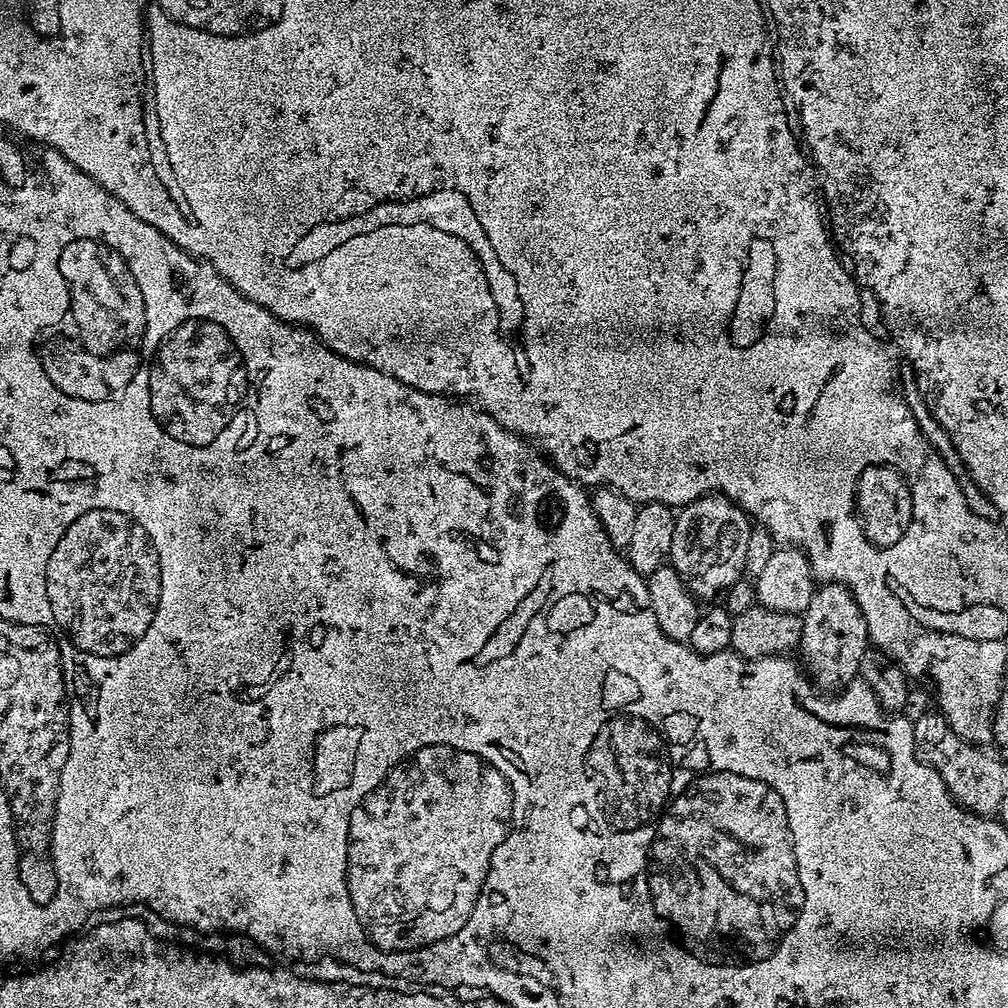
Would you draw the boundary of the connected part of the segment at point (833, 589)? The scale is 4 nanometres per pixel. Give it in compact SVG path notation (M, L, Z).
M821 583L810 598L810 606L802 619L804 625L798 652L804 655L803 667L809 673L816 672L815 683L824 688L832 688L835 684L851 685L860 671L860 659L870 648L866 618L852 592L842 584Z

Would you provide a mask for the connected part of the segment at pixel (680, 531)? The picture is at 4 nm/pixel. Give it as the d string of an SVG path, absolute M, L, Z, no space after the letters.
M719 494L700 496L676 512L674 542L670 542L670 567L678 573L697 601L714 599L719 592L734 587L740 576L745 575L747 539L753 525L748 513L742 511L733 500Z

